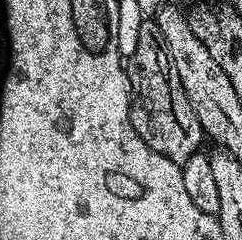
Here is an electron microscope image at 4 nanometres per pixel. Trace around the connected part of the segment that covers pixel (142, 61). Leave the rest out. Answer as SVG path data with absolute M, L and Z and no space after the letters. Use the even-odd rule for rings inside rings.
M142 21L138 27L138 40L128 59L128 82L132 88L130 123L136 133L156 153L179 165L188 157L199 154L204 132L172 65L170 55L153 21Z

